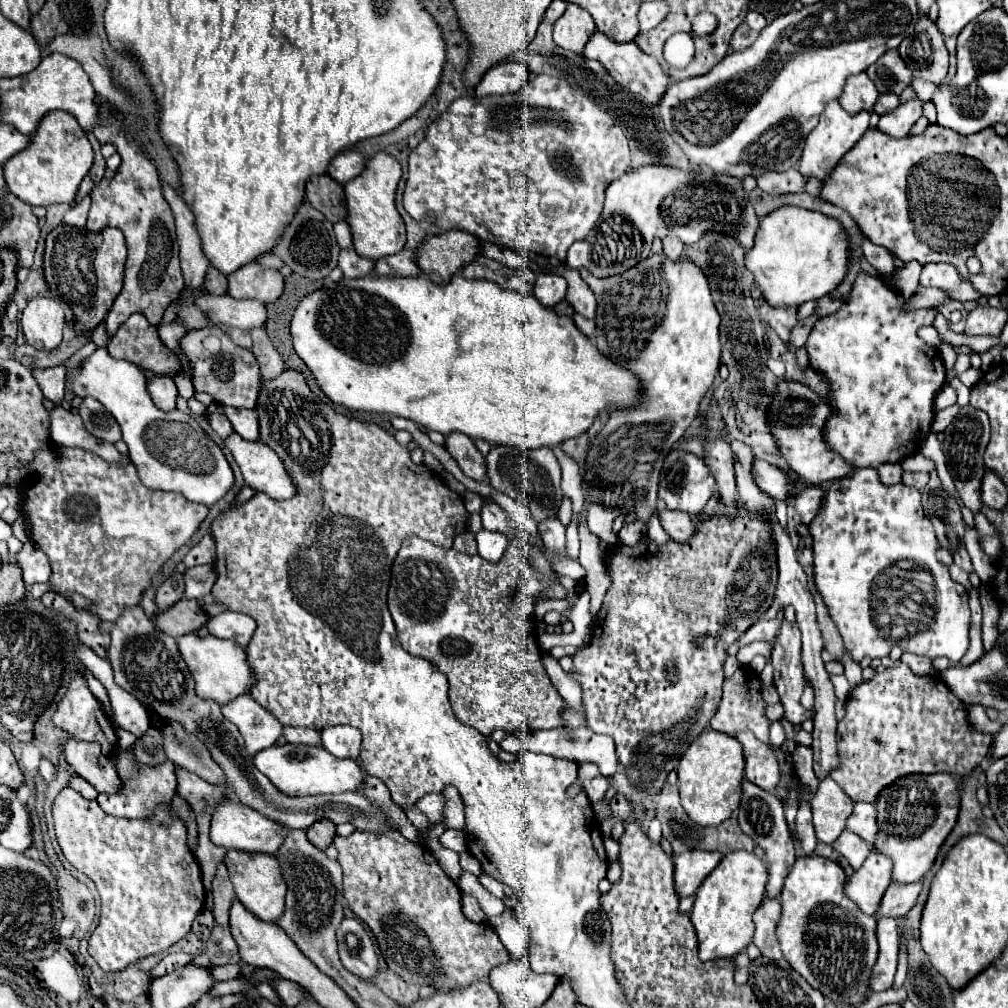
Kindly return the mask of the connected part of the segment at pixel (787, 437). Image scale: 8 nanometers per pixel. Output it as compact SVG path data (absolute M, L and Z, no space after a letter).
M782 381L778 385L778 393L772 395L772 403L774 403L774 407L768 413L768 419L770 419L770 425L772 425L772 433L774 433L776 441L778 441L782 457L790 463L790 467L796 471L798 477L806 479L808 483L822 485L822 483L828 483L828 481L844 479L844 477L854 473L854 467L848 465L824 441L826 421L834 413L832 403L826 397L814 393L806 385Z

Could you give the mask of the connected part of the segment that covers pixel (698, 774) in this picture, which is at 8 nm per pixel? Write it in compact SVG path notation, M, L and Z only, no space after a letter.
M706 727L680 759L680 799L690 819L698 825L720 825L738 809L744 781L744 751L732 735Z

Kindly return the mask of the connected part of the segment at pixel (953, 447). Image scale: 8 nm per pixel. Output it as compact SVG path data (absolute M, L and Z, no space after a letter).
M974 409L974 423L972 419L968 419L968 415L960 415L956 417L944 431L944 455L946 455L946 467L948 473L954 479L954 485L960 493L962 503L972 511L972 513L980 513L982 511L982 501L980 501L980 485L982 485L982 477L984 477L984 449L988 445L990 439L990 425L988 425L988 415L980 409Z

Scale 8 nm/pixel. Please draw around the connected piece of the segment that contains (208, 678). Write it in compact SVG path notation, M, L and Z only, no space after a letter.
M188 633L182 635L178 639L178 647L180 653L184 657L184 661L188 663L194 681L196 681L196 693L202 699L214 699L220 705L230 703L232 699L236 699L238 695L244 695L250 691L250 687L256 683L254 671L248 665L248 657L246 657L246 649L236 643L236 641L226 641L226 639L218 639L218 637L200 637L196 633Z

